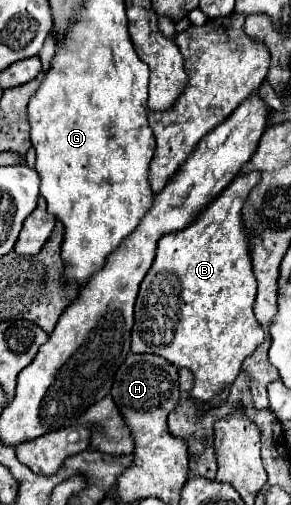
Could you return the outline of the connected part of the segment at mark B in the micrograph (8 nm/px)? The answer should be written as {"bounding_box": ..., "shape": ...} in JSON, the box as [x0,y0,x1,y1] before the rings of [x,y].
{"bounding_box":[131,172,263,406],"shape":[[[249,172],[237,176],[217,198],[213,198],[195,220],[183,230],[169,232],[157,242],[157,254],[153,266],[141,282],[135,302],[135,326],[131,332],[131,352],[159,354],[173,362],[177,368],[189,368],[195,374],[195,386],[191,396],[195,400],[219,406],[227,394],[223,394],[237,378],[241,362],[253,354],[255,346],[263,342],[263,330],[255,320],[253,302],[257,294],[257,280],[251,262],[251,238],[241,220],[241,208],[251,188],[261,180],[261,172]]]}

